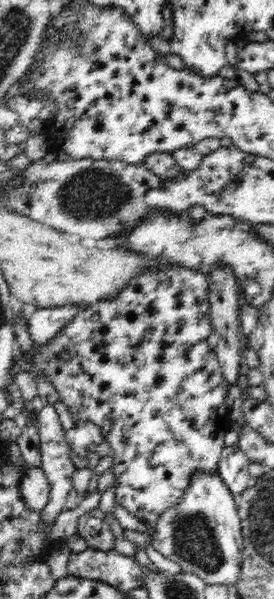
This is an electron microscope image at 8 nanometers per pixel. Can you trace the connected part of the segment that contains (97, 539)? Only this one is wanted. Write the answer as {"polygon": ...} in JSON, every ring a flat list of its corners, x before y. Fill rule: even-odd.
{"polygon":[[91,509,77,519,76,534,82,537,90,549,112,551,114,536,100,509]]}

